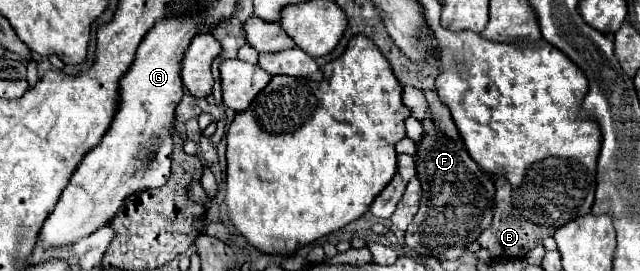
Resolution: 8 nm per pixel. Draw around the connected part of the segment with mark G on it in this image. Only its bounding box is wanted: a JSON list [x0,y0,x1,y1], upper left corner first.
[41,18,199,248]

